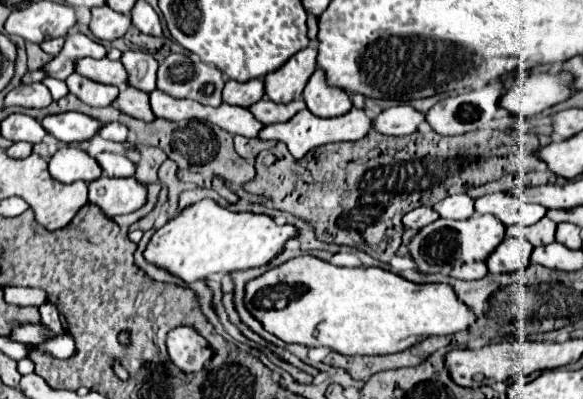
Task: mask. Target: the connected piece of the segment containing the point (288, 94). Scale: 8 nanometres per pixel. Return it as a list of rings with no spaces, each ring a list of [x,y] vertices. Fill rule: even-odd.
[[[313,47],[301,49],[281,69],[265,77],[267,97],[277,103],[289,103],[293,99],[299,99],[315,69],[317,69],[317,49]]]

